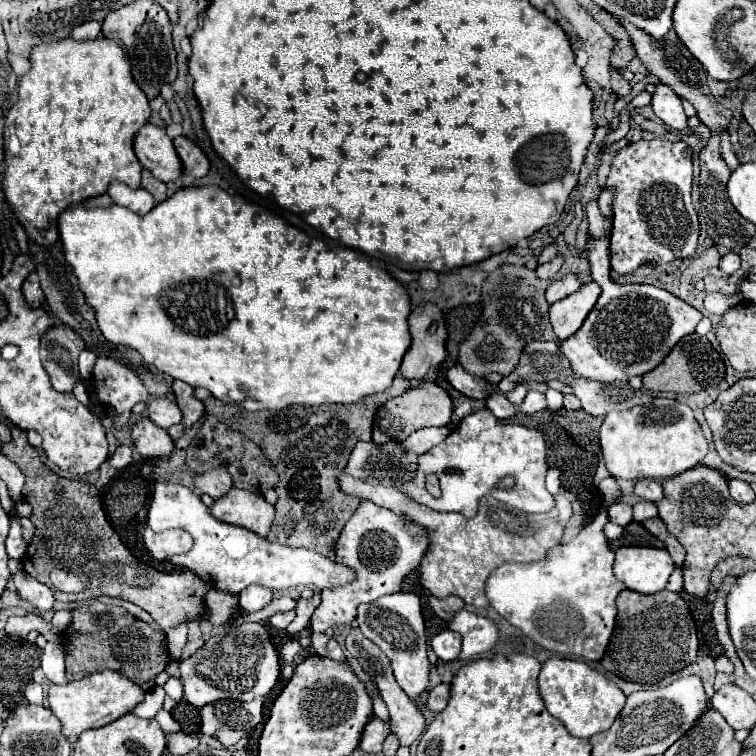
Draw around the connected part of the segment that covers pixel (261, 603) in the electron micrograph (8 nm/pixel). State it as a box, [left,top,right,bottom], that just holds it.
[239,586,273,614]

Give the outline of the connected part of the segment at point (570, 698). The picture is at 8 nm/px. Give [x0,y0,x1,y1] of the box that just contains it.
[539,658,625,738]

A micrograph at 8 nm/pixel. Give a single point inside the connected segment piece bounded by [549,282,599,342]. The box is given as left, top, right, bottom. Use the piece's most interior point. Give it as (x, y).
(566, 316)

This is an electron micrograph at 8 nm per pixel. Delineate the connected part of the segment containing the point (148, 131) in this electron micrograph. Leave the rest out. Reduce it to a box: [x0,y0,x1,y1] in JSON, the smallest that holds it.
[135,124,183,182]

